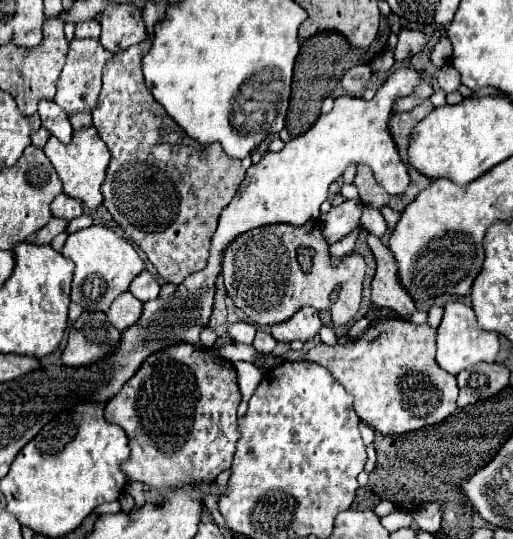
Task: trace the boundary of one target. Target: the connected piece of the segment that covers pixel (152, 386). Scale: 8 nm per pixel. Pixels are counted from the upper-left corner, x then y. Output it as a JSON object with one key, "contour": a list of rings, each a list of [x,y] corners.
{"contour":[[[178,342],[148,356],[144,366],[138,368],[138,372],[124,384],[124,388],[120,388],[112,400],[108,400],[104,414],[108,422],[118,424],[128,434],[132,452],[122,466],[128,480],[136,480],[152,488],[176,490],[180,486],[214,482],[220,472],[232,466],[234,444],[238,440],[236,408],[240,418],[246,414],[248,403],[240,403],[234,364],[212,350],[200,350],[188,342]]]}

